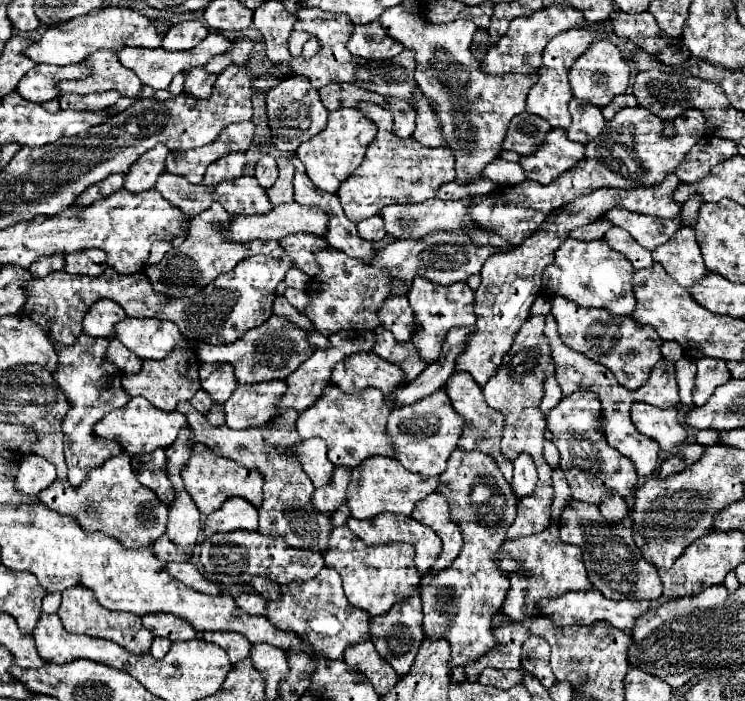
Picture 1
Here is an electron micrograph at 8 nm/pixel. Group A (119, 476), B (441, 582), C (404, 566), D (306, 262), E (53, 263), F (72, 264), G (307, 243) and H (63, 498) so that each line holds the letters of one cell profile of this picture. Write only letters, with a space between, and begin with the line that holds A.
A H
B
C
D G
E
F

